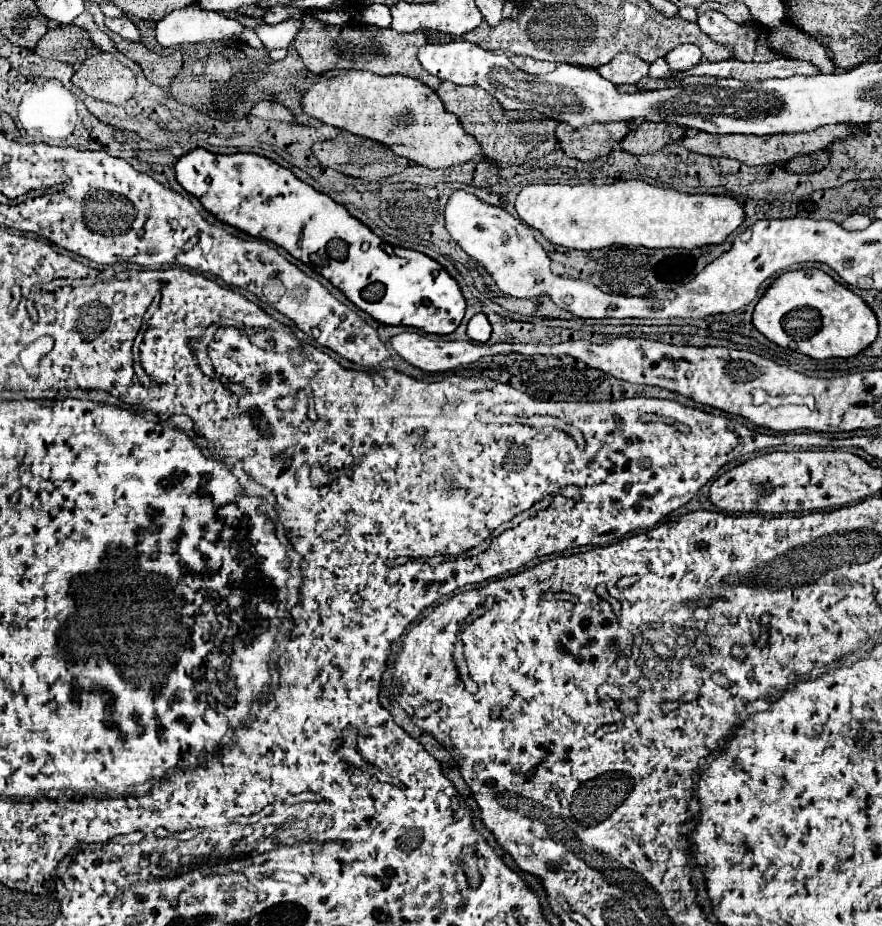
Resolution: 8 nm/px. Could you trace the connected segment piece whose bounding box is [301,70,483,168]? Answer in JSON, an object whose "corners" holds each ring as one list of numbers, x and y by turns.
{"corners":[[329,70,301,96,303,112,339,130,385,144,397,156,425,168,449,168,481,158,479,144,463,132,455,114,443,108,439,96,409,76,377,76,363,70]]}

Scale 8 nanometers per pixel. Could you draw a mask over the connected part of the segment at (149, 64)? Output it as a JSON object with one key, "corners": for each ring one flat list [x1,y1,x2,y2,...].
{"corners":[[115,38,113,44,117,46,119,52,125,54,125,58,129,58,141,66,145,78,155,86,167,88,181,68,181,52,161,56,157,52,147,50,141,42,129,42,123,38]]}

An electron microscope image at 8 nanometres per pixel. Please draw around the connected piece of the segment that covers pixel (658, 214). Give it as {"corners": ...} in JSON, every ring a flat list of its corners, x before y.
{"corners":[[619,180,601,186,531,184,519,192,515,210,525,224,539,230,547,240,575,250,599,250,615,244,693,250,723,244,745,218,743,208,731,196,681,194,641,180]]}

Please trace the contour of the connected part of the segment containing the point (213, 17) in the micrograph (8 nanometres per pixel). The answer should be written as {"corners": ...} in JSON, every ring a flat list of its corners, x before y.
{"corners":[[189,4,157,22,157,42,161,46,177,46,183,42,229,40,239,38,243,28,245,26,233,18]]}

